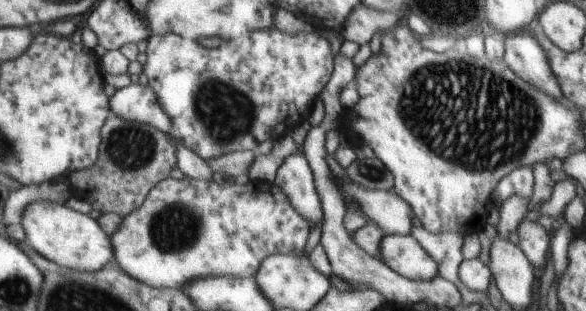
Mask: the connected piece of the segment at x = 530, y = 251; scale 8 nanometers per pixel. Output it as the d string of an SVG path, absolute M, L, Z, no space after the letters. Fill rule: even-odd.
M523 219L517 228L518 247L533 266L545 266L551 260L549 231L537 221Z

